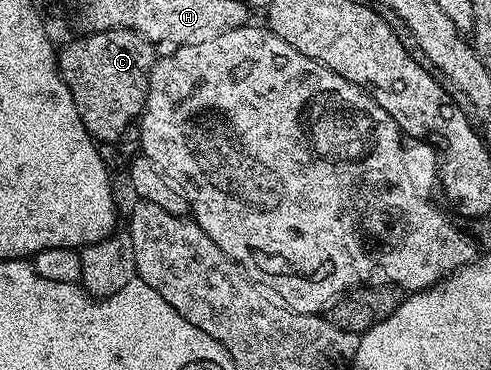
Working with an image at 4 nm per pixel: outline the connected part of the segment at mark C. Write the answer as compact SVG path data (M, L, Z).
M106 29L100 33L79 35L76 41L68 43L57 53L59 75L69 87L73 99L77 103L77 111L81 115L81 123L95 138L96 142L124 140L131 125L131 117L138 112L139 105L146 100L147 76L157 60L156 46L132 29Z

